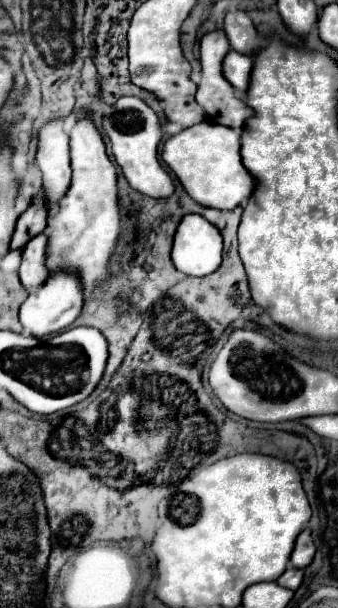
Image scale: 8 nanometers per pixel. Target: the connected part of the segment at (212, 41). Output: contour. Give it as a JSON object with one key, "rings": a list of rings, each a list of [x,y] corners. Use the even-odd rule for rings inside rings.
{"rings":[[[213,31],[213,33],[207,33],[203,39],[201,39],[201,65],[203,65],[203,77],[199,81],[199,89],[197,89],[197,103],[205,109],[207,117],[213,121],[213,123],[219,123],[219,125],[225,125],[225,127],[231,127],[231,129],[243,129],[245,121],[251,119],[255,113],[251,111],[251,107],[239,99],[235,95],[235,89],[231,87],[231,83],[223,77],[223,59],[225,55],[231,51],[229,47],[229,41],[225,37],[223,31]]]}

